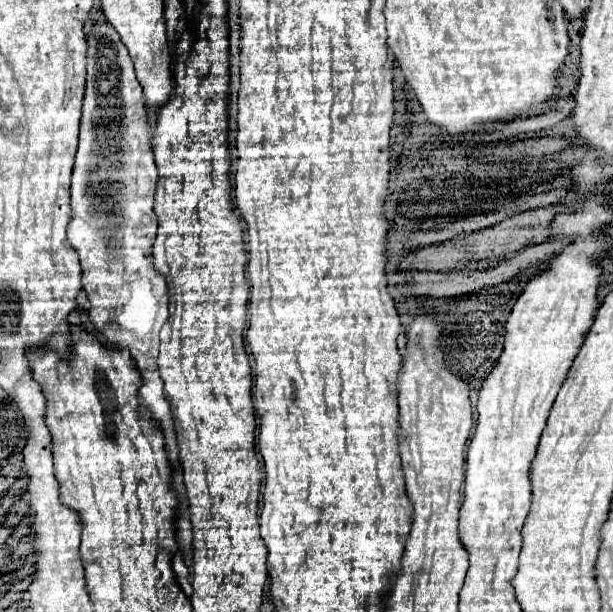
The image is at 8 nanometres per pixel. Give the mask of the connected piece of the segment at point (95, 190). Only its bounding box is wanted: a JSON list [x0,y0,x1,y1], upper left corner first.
[67,23,191,565]

